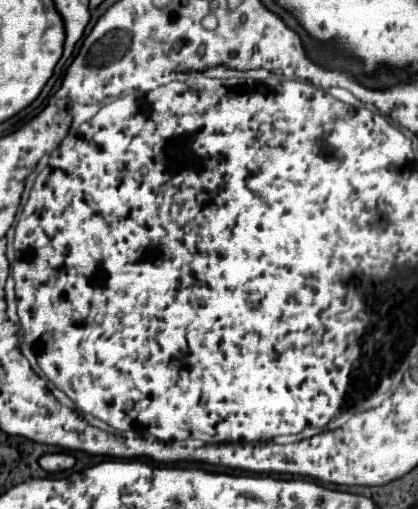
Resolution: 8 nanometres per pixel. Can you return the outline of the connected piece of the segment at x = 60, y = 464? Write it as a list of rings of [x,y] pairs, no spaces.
[[[58,452],[58,454],[44,454],[38,462],[46,472],[64,472],[64,470],[70,470],[76,460],[72,454]]]

